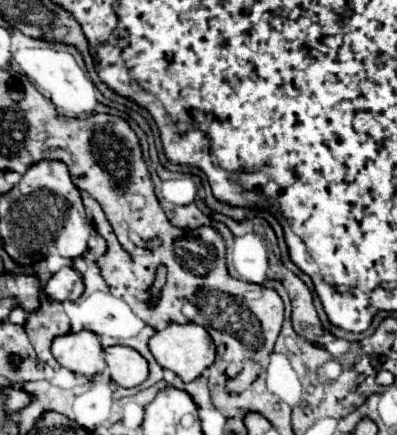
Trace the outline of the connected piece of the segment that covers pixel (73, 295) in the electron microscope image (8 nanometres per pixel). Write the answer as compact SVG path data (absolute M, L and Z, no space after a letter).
M63 266L61 270L57 270L47 286L45 286L45 292L51 300L57 300L57 302L63 302L63 300L77 300L81 294L83 294L85 286L83 286L83 278L81 274L71 268L71 266Z

